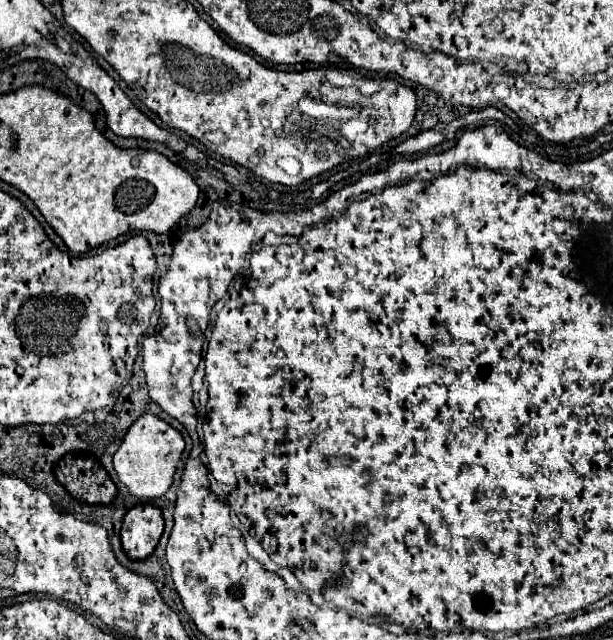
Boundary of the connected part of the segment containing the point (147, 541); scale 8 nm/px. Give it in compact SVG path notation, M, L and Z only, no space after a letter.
M138 504L128 510L122 522L122 548L132 560L148 558L164 532L162 510L154 504Z

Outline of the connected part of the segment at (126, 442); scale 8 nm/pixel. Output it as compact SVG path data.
M144 414L128 428L126 436L122 438L122 444L114 454L114 470L118 472L118 478L128 486L130 494L152 500L166 494L166 490L170 488L182 452L182 434L166 424L162 418L154 414Z

